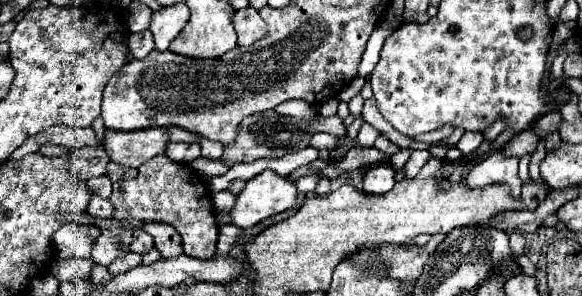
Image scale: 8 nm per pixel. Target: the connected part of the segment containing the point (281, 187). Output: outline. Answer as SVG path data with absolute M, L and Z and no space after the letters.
M268 169L248 181L246 189L238 193L236 207L230 211L232 225L240 229L254 227L256 223L288 211L296 205L300 191L296 181L290 177L280 177L276 171Z

